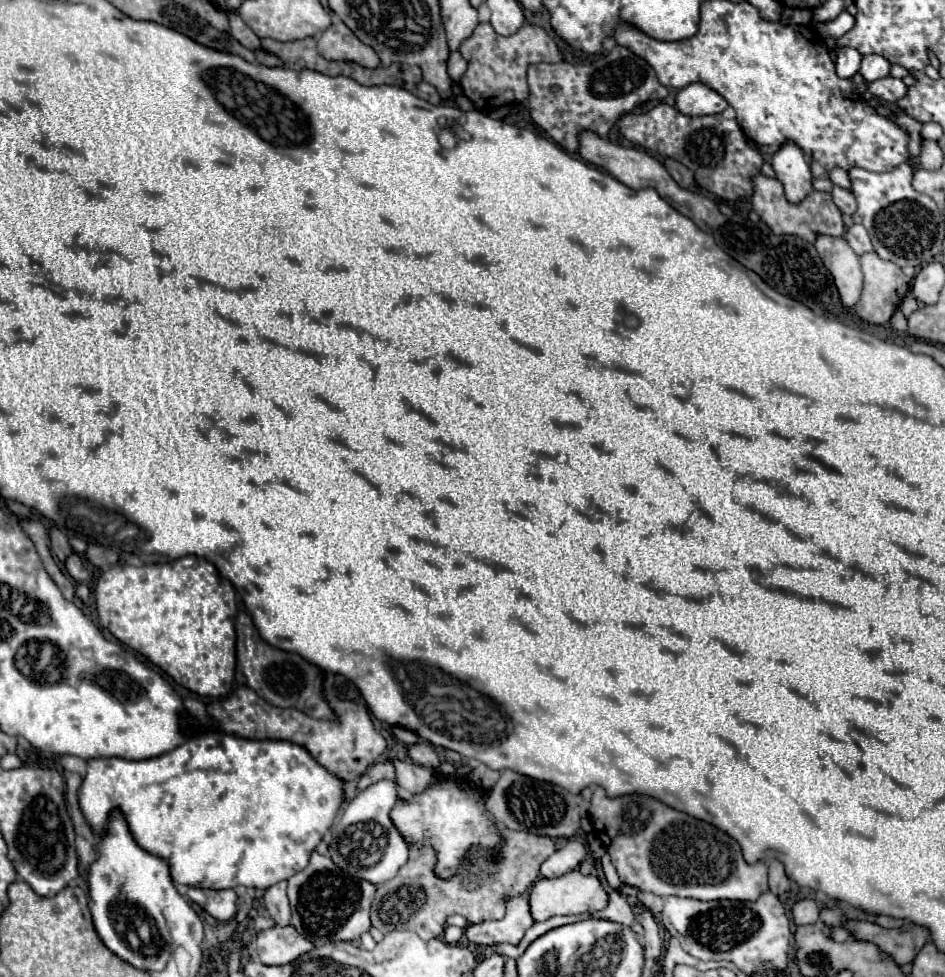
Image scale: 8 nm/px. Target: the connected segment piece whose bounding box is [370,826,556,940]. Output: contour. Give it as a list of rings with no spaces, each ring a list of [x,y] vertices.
[[[500,826],[500,834],[504,836],[500,862],[484,862],[482,858],[488,854],[472,852],[470,862],[464,864],[466,870],[450,880],[436,878],[432,870],[436,854],[432,848],[412,850],[408,862],[398,870],[398,874],[376,890],[370,910],[372,926],[378,930],[410,930],[422,940],[432,940],[444,934],[442,926],[452,914],[462,914],[470,924],[504,918],[506,902],[524,894],[538,880],[542,862],[554,854],[556,846],[552,838],[524,834],[504,826]]]

